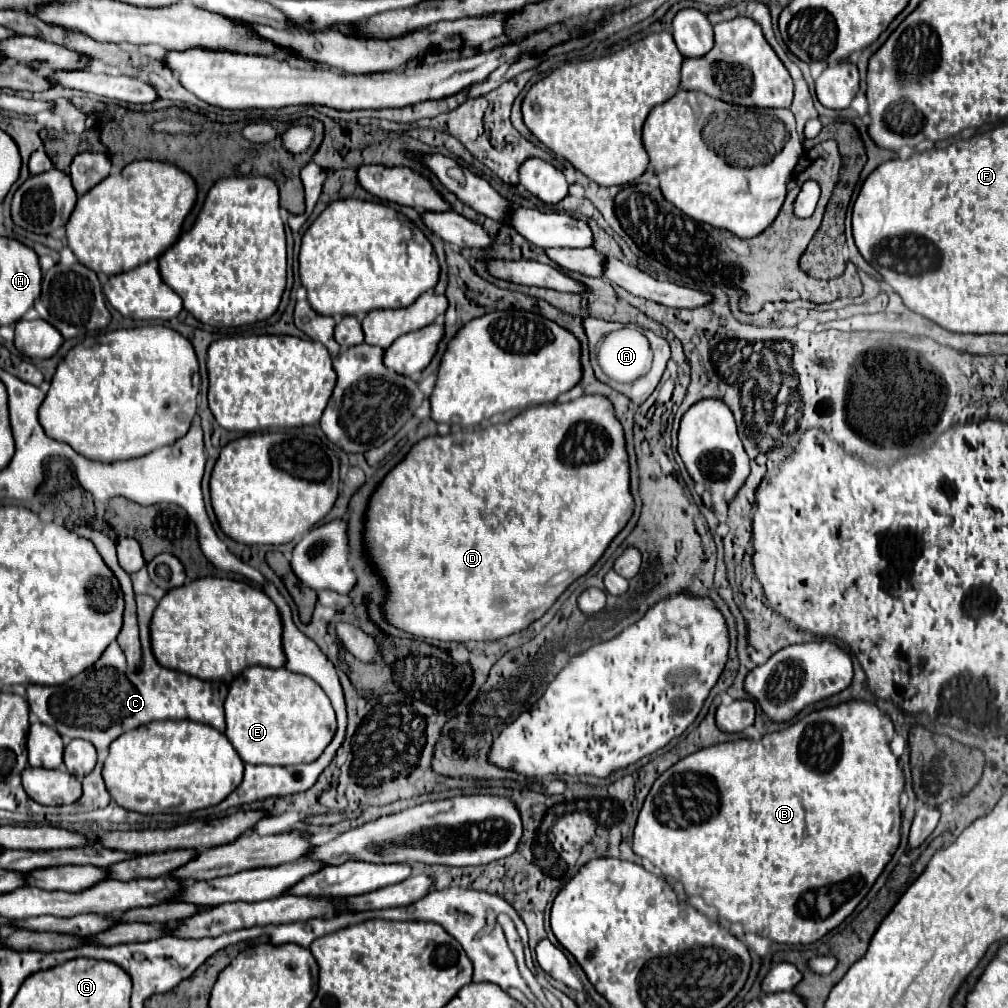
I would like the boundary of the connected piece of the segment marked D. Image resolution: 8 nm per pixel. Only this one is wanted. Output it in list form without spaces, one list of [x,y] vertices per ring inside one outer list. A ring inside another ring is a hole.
[[[587,394],[563,404],[527,408],[509,422],[495,424],[485,430],[470,432],[454,427],[447,436],[429,436],[417,442],[405,460],[397,464],[373,492],[365,520],[365,544],[371,562],[387,582],[389,596],[385,602],[385,616],[393,626],[419,638],[443,642],[485,642],[521,632],[539,620],[579,576],[585,576],[599,562],[613,538],[627,526],[633,510],[635,500],[629,488],[629,460],[623,426],[615,416],[615,408],[609,398],[601,394]]]

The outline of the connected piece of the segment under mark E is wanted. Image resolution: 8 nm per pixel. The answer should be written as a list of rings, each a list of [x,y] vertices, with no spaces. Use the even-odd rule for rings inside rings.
[[[253,666],[243,670],[243,674],[237,676],[229,688],[225,700],[225,718],[227,718],[227,730],[225,730],[227,738],[231,740],[241,760],[249,764],[291,766],[291,764],[315,762],[329,746],[329,742],[335,738],[337,732],[335,710],[329,698],[325,696],[325,692],[321,690],[321,686],[313,682],[309,676],[289,672],[287,668],[273,670],[273,668]]]

